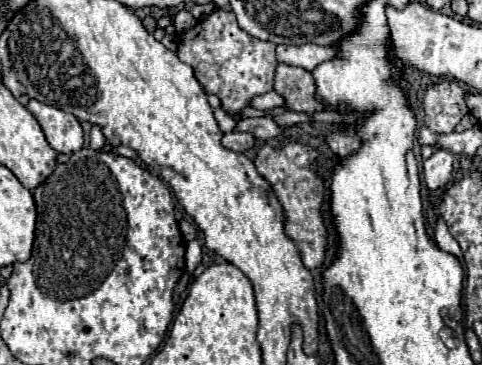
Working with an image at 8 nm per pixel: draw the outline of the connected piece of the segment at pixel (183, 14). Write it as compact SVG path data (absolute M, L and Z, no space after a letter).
M182 9L182 11L178 11L178 13L176 13L174 23L176 23L176 29L192 29L192 27L196 25L194 17L192 17L186 9Z

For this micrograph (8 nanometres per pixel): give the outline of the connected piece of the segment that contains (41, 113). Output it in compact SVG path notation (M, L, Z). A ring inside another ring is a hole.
M30 99L28 111L40 123L48 145L58 153L76 153L82 149L82 127L80 121L56 107L44 105Z

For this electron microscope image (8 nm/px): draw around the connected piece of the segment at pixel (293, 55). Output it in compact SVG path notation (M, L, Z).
M278 45L276 47L276 59L286 65L302 67L312 71L316 65L322 61L330 61L338 57L338 51L332 47L318 47L318 45L300 45L300 47L288 47L288 45Z

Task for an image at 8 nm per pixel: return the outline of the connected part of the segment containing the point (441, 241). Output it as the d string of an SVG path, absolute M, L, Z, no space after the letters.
M438 221L438 223L434 225L434 237L436 237L436 243L438 243L438 247L440 247L440 249L444 249L444 251L452 253L458 261L462 261L460 245L454 241L454 237L448 233L448 229L446 229L446 225L444 225L442 221Z

